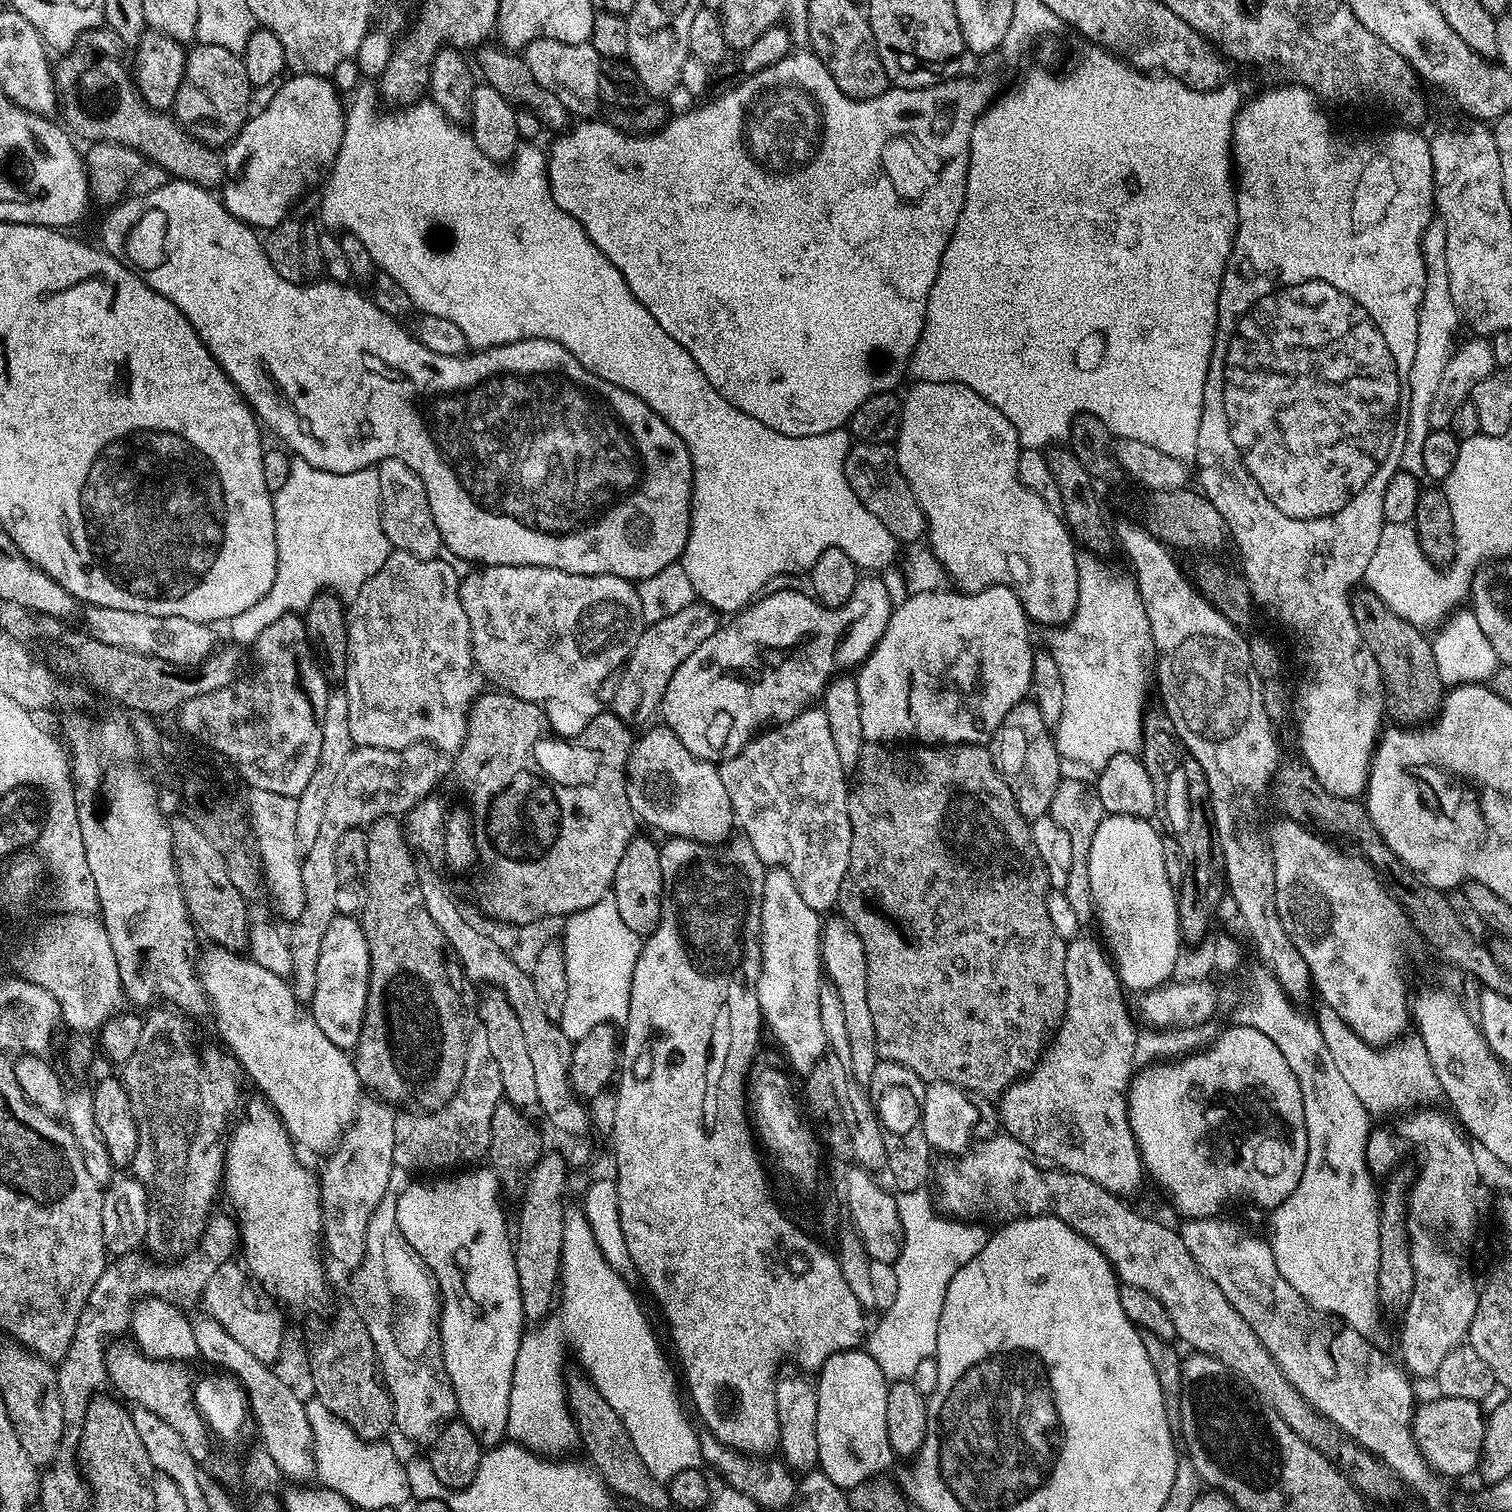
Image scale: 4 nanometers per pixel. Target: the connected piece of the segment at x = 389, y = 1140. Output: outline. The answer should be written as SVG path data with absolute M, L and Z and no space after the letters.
M380 1098L361 1099L352 1125L325 1159L329 1160L324 1169L318 1172L322 1244L330 1260L332 1255L333 1262L347 1270L355 1270L366 1254L370 1214L374 1214L378 1202L382 1202L390 1182L394 1167L394 1122L398 1119L392 1108L391 1103Z

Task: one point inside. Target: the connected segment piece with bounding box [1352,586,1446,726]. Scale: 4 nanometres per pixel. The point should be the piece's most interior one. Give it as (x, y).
(1413, 693)

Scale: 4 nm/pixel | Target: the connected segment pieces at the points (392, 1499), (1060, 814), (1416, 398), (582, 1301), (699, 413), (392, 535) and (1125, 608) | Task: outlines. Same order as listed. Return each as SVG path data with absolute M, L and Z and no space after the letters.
M312 1398L307 1401L308 1422L312 1435L312 1456L316 1460L315 1479L323 1487L342 1494L357 1509L396 1508L410 1498L404 1464L396 1461L388 1442L364 1440L342 1418L330 1414L326 1406Z
M1061 779L1058 790L1054 790L1054 802L1050 802L1050 814L1066 835L1070 838L1070 847L1074 854L1074 862L1070 862L1070 878L1066 878L1066 886L1063 892L1070 902L1070 906L1081 918L1087 917L1093 911L1092 895L1090 894L1090 870L1088 859L1090 858L1090 842L1094 842L1094 833L1105 818L1102 798L1098 798L1095 787L1084 780Z
M1439 218L1433 219L1424 231L1424 265L1428 271L1428 285L1424 291L1424 301L1420 307L1418 322L1418 342L1414 362L1410 366L1408 385L1408 425L1406 426L1406 442L1402 442L1402 458L1400 468L1405 464L1419 464L1422 467L1422 442L1428 435L1428 403L1434 398L1436 380L1442 378L1442 370L1446 370L1446 362L1453 351L1452 335L1456 327L1461 327L1460 313L1450 298L1450 278L1446 270L1446 226Z
M569 1211L564 1217L562 1234L558 1305L556 1311L537 1327L538 1330L529 1329L520 1343L514 1376L511 1378L507 1437L530 1450L544 1454L556 1454L573 1444L575 1446L578 1433L567 1407L566 1376L565 1373L562 1374L564 1356L569 1347L582 1364L582 1370L604 1396L608 1407L624 1421L624 1429L652 1479L666 1482L674 1474L678 1474L678 1470L701 1467L700 1438L697 1429L692 1429L691 1422L680 1409L676 1384L668 1373L668 1364L660 1353L660 1344L630 1289L630 1284L611 1268L603 1256L583 1211Z
M366 82L356 88L354 97L356 97L356 101L353 104L349 103L346 108L344 137L340 153L337 154L335 162L327 173L328 185L325 186L324 197L320 200L320 216L332 227L329 229L343 230L357 235L370 252L370 258L373 259L375 267L381 272L390 274L390 278L394 278L394 282L398 282L398 286L402 286L402 290L406 290L413 305L417 309L420 308L421 313L429 312L438 318L450 318L450 322L454 322L454 326L458 326L458 330L462 330L462 334L466 334L469 345L473 349L497 348L499 344L509 344L519 340L553 340L558 342L561 348L564 348L567 344L574 344L572 342L572 324L592 324L594 334L598 334L600 342L602 342L600 344L602 357L599 358L599 361L605 369L604 380L608 380L614 386L622 386L622 390L630 390L630 394L642 398L642 402L646 402L646 406L650 406L654 410L654 414L663 418L674 430L674 434L678 434L678 438L682 438L682 442L686 442L686 450L690 450L692 455L690 534L686 538L682 563L677 562L666 566L666 570L658 570L658 574L654 574L654 578L646 578L636 584L636 593L642 602L642 614L648 624L658 622L670 614L678 614L678 610L694 603L692 588L700 595L697 597L703 603L713 605L717 613L739 613L761 595L763 587L772 578L777 578L779 575L804 574L811 570L814 562L818 562L818 554L822 554L822 550L830 550L831 548L846 550L846 554L850 554L852 561L861 570L883 570L895 561L892 559L896 556L898 542L894 538L894 534L890 534L890 530L886 530L886 526L882 526L882 522L878 522L878 518L874 518L874 514L870 514L870 510L866 510L866 506L862 506L862 502L858 502L854 490L850 490L850 482L846 482L844 463L850 447L849 433L844 428L839 428L838 430L830 430L826 434L814 434L813 436L778 434L778 430L770 430L770 426L758 422L758 418L750 418L750 414L746 414L742 410L738 410L738 406L726 402L726 398L722 398L722 394L718 394L718 390L714 390L714 386L710 386L706 374L702 374L702 370L698 370L698 362L694 362L694 358L690 358L686 349L678 342L674 342L674 338L670 338L670 334L666 334L666 330L662 330L662 326L658 326L658 322L652 317L650 310L646 310L646 306L632 293L630 286L622 278L622 274L610 262L610 258L606 258L606 254L602 254L602 250L598 250L598 246L594 246L594 242L588 237L579 220L575 220L574 217L558 207L552 197L549 184L548 157L545 149L539 148L539 143L521 143L516 150L516 155L505 166L503 163L486 158L486 154L482 154L482 150L478 150L471 131L467 127L461 126L457 121L450 119L443 110L432 103L431 99L424 98L417 103L401 107L399 110L383 112L380 109L381 101L378 99L377 89L373 85L371 88Z
M386 458L375 465L380 491L380 521L389 545L398 551L406 551L420 559L437 559L442 545L434 514L430 514L430 498L426 498L426 486L406 462L398 458Z
M1081 551L1076 557L1078 570L1078 602L1068 623L1051 629L1047 651L1058 662L1058 674L1062 674L1062 686L1066 690L1062 705L1062 718L1054 729L1056 749L1065 761L1085 764L1099 770L1114 758L1114 754L1139 753L1144 746L1144 714L1148 700L1148 683L1154 680L1156 647L1152 641L1150 618L1146 618L1144 603L1136 581L1131 575L1116 576L1110 565L1101 557Z

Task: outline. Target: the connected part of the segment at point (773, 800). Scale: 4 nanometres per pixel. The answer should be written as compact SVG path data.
M813 706L798 713L793 720L777 723L754 735L739 754L719 765L722 786L730 794L730 806L743 839L754 846L754 854L766 866L784 868L794 878L798 892L814 911L821 914L837 907L842 878L850 862L850 814L848 793L850 780L838 758L834 737L830 734L830 718L823 707Z

